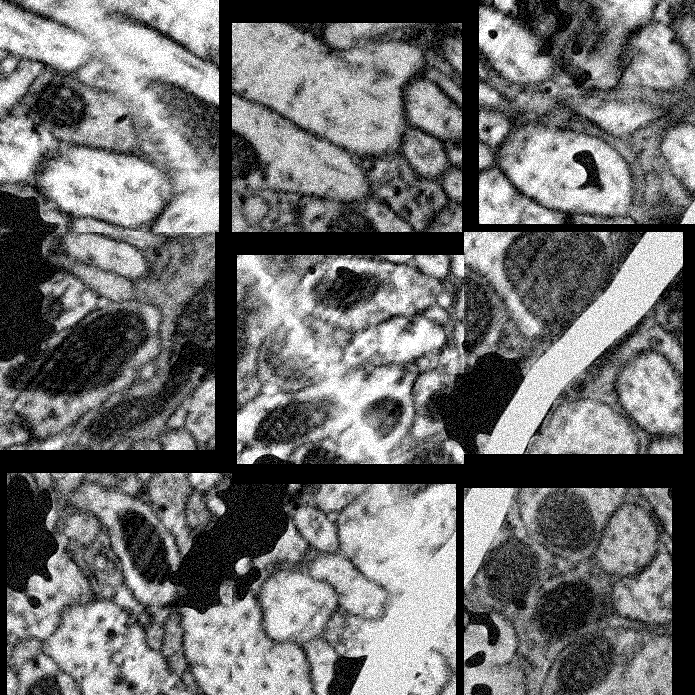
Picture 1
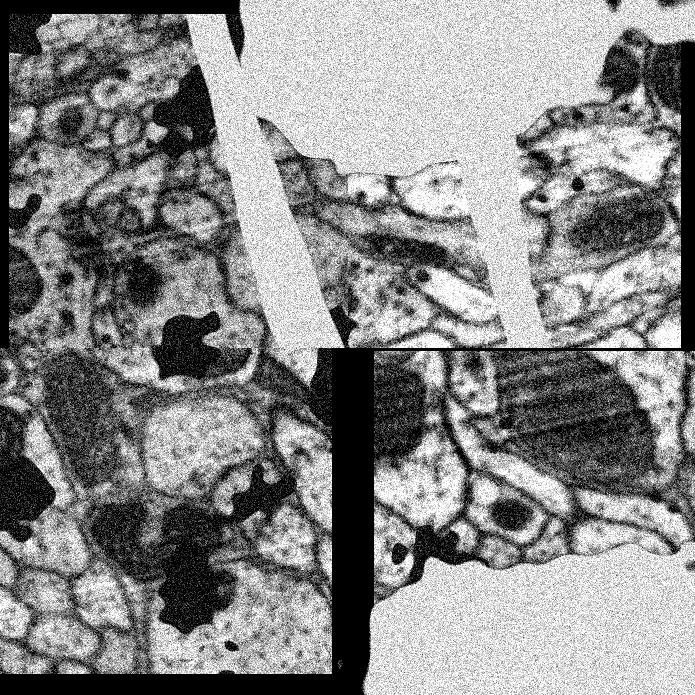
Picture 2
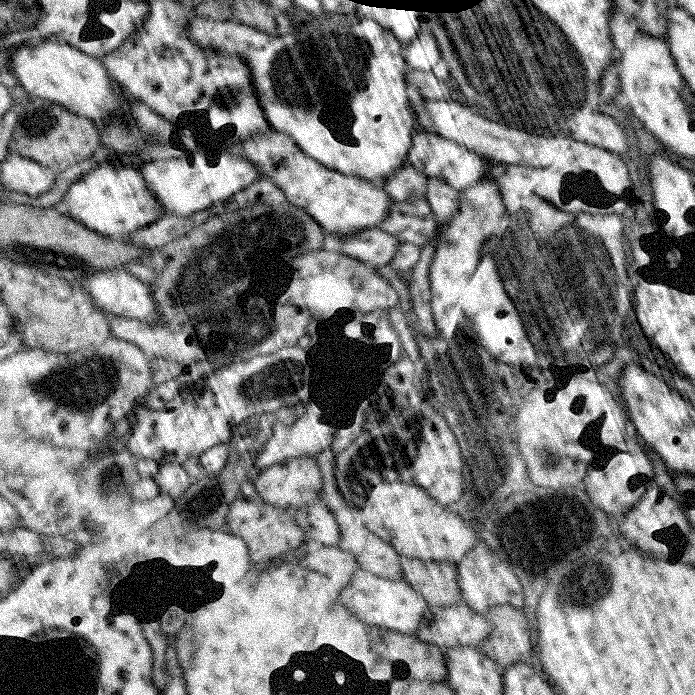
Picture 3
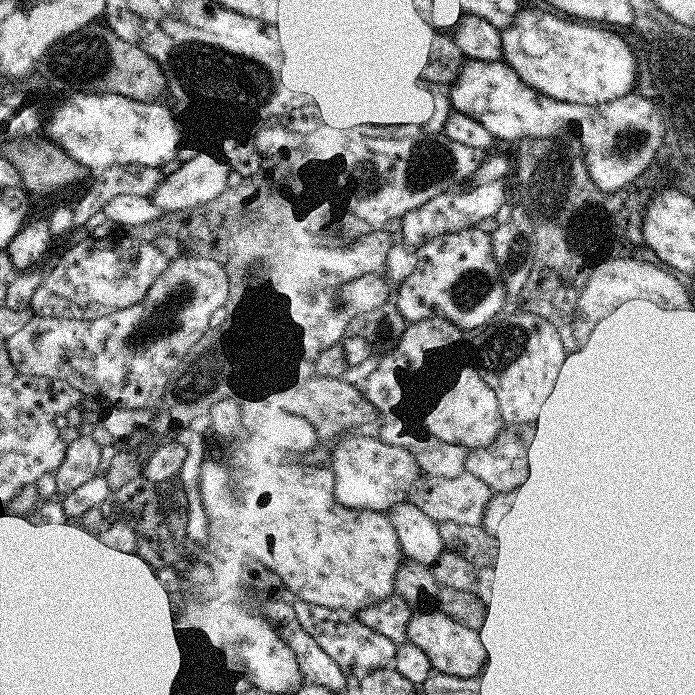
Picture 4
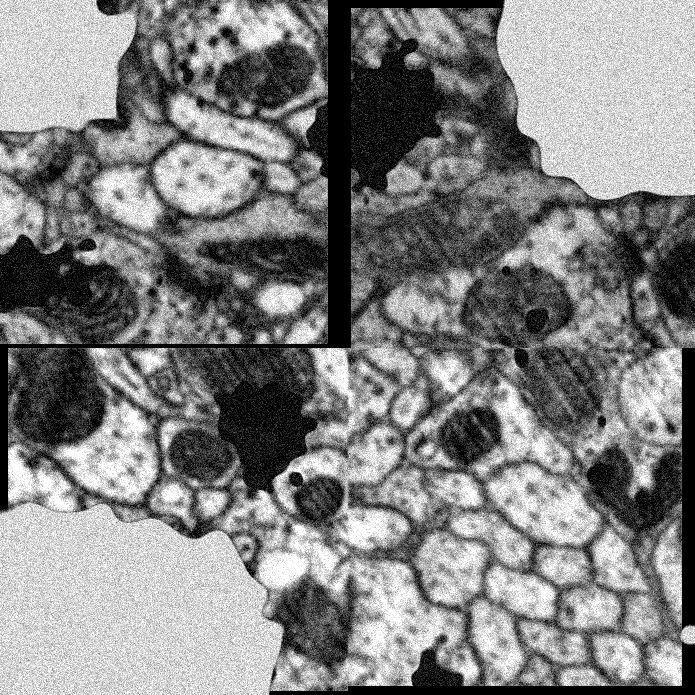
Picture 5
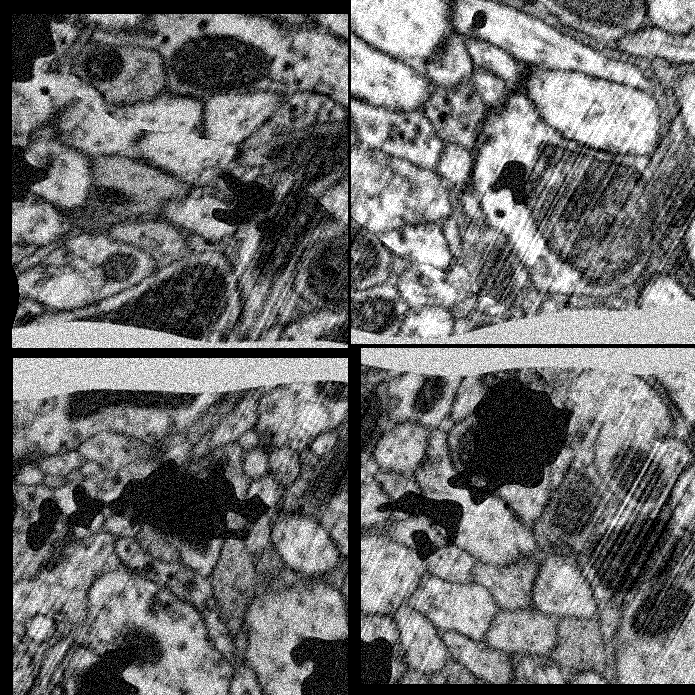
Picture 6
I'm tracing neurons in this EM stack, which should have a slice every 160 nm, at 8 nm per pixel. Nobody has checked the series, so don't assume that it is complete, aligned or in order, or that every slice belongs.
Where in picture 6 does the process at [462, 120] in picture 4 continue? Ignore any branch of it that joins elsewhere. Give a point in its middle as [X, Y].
[456, 163]

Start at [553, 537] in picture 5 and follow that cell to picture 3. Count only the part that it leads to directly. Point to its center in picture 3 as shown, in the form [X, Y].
[414, 522]

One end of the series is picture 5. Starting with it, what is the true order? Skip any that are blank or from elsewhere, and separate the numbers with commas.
5, 2, 3, 6, 1, 4

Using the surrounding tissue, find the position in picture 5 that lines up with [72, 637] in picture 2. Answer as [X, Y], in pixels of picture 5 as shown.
[582, 595]

